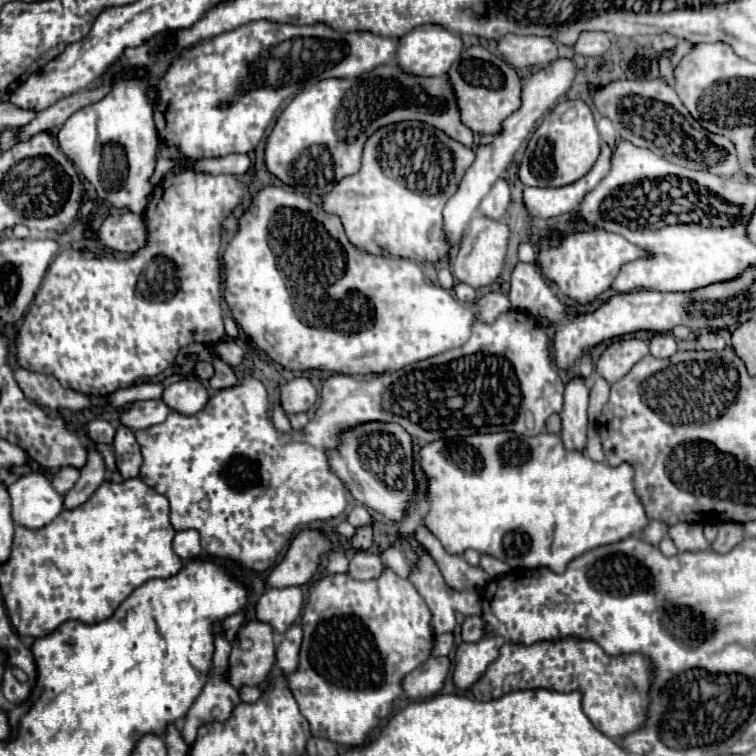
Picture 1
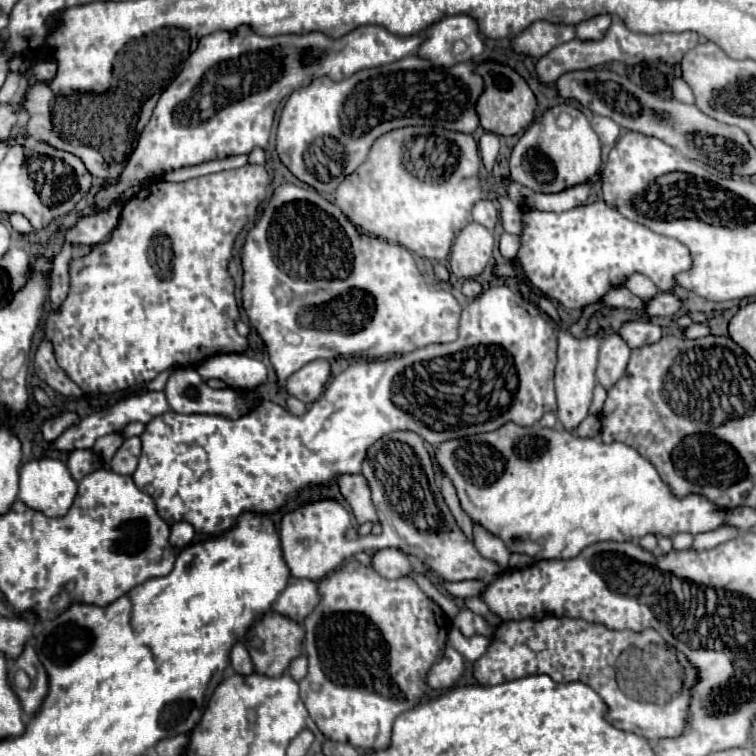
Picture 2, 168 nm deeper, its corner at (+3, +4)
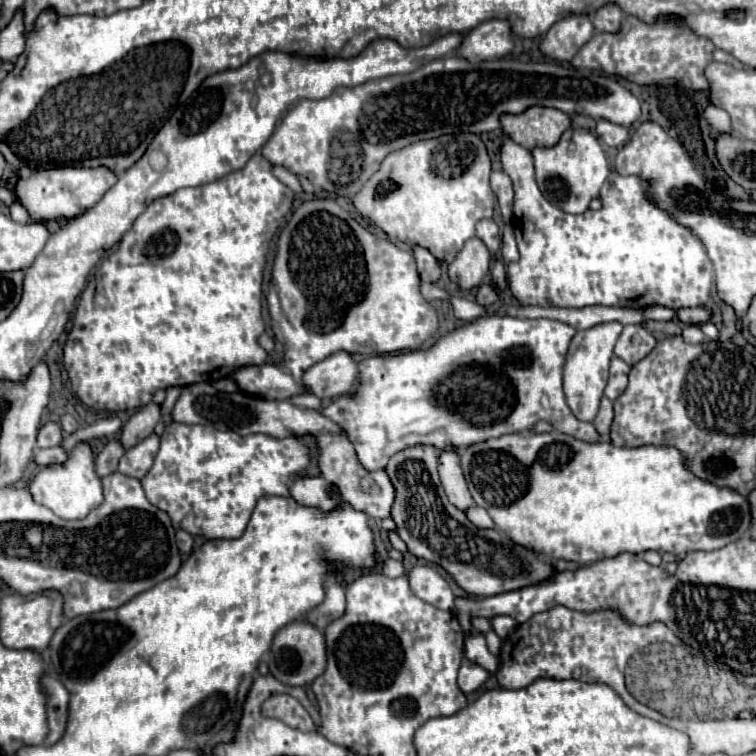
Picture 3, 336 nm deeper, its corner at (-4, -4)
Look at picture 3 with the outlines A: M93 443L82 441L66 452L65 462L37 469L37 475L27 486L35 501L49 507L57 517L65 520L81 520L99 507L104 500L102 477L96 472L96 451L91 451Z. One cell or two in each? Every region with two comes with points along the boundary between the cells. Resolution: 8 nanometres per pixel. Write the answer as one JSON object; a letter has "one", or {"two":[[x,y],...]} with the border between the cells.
{"A":"one"}

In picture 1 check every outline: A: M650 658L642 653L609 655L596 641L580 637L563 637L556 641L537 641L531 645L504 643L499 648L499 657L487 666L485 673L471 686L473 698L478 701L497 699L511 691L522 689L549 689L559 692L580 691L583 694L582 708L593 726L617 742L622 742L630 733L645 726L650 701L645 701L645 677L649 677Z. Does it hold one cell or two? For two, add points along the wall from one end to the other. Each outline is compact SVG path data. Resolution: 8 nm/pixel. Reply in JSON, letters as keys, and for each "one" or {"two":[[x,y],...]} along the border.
{"A":"one"}

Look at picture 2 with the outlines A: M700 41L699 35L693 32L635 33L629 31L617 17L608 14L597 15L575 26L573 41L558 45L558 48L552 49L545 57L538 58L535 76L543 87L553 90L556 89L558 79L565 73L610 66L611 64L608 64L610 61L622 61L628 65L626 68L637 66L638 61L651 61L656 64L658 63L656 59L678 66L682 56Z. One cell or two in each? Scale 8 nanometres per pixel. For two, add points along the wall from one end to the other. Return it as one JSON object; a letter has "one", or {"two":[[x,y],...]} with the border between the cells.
{"A":{"two":[[612,17],[607,31],[600,39],[579,40],[575,38]]}}

